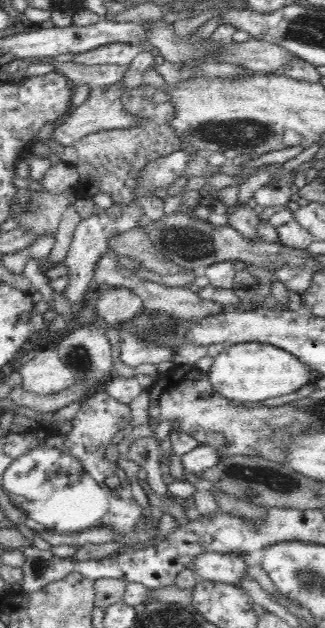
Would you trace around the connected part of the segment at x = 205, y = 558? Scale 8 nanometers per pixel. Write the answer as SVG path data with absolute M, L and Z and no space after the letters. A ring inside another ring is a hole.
M202 553L192 561L190 567L201 580L239 585L244 577L250 577L247 565L238 553Z

